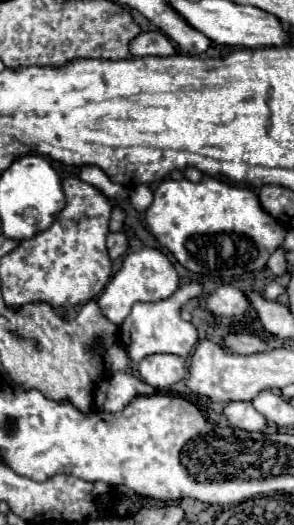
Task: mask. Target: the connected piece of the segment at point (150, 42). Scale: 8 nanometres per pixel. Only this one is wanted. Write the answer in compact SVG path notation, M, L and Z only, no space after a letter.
M146 31L140 33L136 39L132 39L130 43L130 53L136 57L146 57L146 55L174 55L174 47L170 43L170 39L160 33L160 31Z

